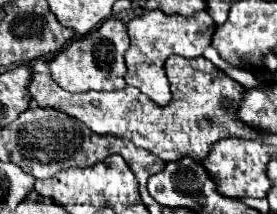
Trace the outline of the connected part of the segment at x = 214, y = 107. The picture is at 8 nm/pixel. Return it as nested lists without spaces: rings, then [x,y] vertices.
[[[178,55],[168,57],[166,77],[172,89],[172,101],[166,107],[158,107],[136,87],[118,89],[112,93],[106,91],[86,91],[86,93],[68,93],[64,91],[50,73],[36,73],[28,85],[28,91],[38,107],[52,107],[56,111],[76,117],[88,129],[98,135],[118,135],[130,139],[134,145],[148,149],[162,161],[178,161],[182,157],[192,157],[202,161],[208,157],[210,147],[226,137],[246,137],[252,139],[260,135],[258,131],[242,125],[236,119],[238,101],[244,95],[244,87],[220,71],[214,63],[204,57],[184,59]]]

